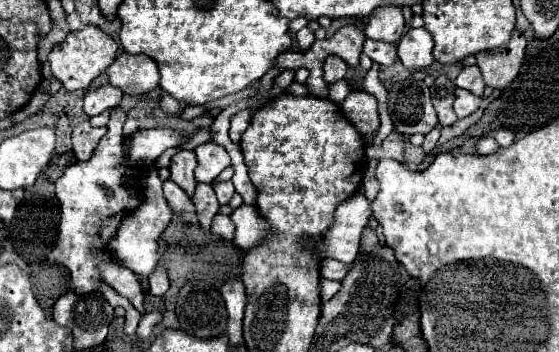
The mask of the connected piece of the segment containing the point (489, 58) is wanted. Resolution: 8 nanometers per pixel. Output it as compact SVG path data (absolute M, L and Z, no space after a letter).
M518 29L512 33L508 47L502 51L482 51L476 55L486 87L506 89L520 73L526 55L526 37Z

